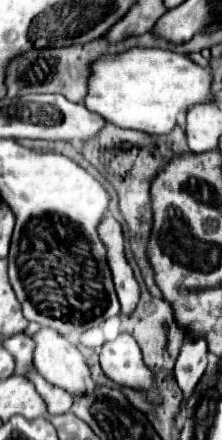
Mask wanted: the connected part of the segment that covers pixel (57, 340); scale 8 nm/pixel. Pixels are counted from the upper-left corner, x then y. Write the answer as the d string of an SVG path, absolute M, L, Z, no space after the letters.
M41 329L33 339L37 343L33 355L37 373L73 397L87 393L87 377L91 371L81 351L53 329Z

